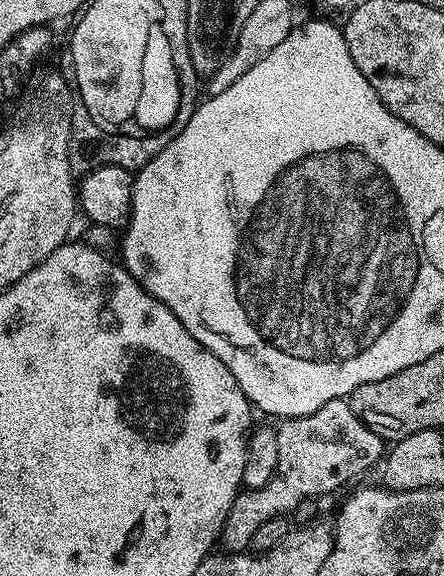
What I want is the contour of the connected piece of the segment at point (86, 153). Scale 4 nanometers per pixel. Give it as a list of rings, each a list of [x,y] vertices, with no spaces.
[[[77,101],[73,104],[73,124],[71,125],[71,141],[69,142],[69,165],[74,176],[86,175],[89,171],[94,171],[103,165],[119,165],[123,169],[131,172],[140,171],[151,157],[158,155],[161,150],[181,132],[183,125],[191,117],[193,107],[188,102],[182,101],[171,125],[167,125],[162,131],[152,133],[133,133],[137,135],[121,135],[125,133],[114,133],[103,129],[87,113],[87,105]]]

